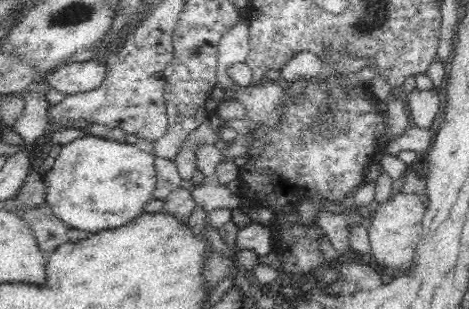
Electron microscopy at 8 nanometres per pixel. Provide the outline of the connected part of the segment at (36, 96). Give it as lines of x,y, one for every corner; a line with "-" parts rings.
33,81
27,88
30,93
23,98
25,107
22,116
10,127
10,130
19,134
24,140
22,150
39,144
49,123
46,110
50,104
44,99
47,85
37,84

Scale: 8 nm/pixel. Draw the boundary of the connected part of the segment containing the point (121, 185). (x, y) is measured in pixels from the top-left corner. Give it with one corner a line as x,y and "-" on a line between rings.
92,135
72,139
69,144
64,145
53,167
42,175
45,201
51,206
54,214
71,228
86,230
90,234
118,228
142,214
144,204
152,198
156,184
154,164
153,154
146,154
133,145

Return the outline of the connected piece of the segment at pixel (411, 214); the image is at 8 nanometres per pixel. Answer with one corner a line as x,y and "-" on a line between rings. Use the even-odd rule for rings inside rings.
399,192
379,204
374,221
369,225
369,241
371,244
372,263
378,263
392,270
408,270
413,264
416,244
421,240
422,219
427,209
426,203
416,194

